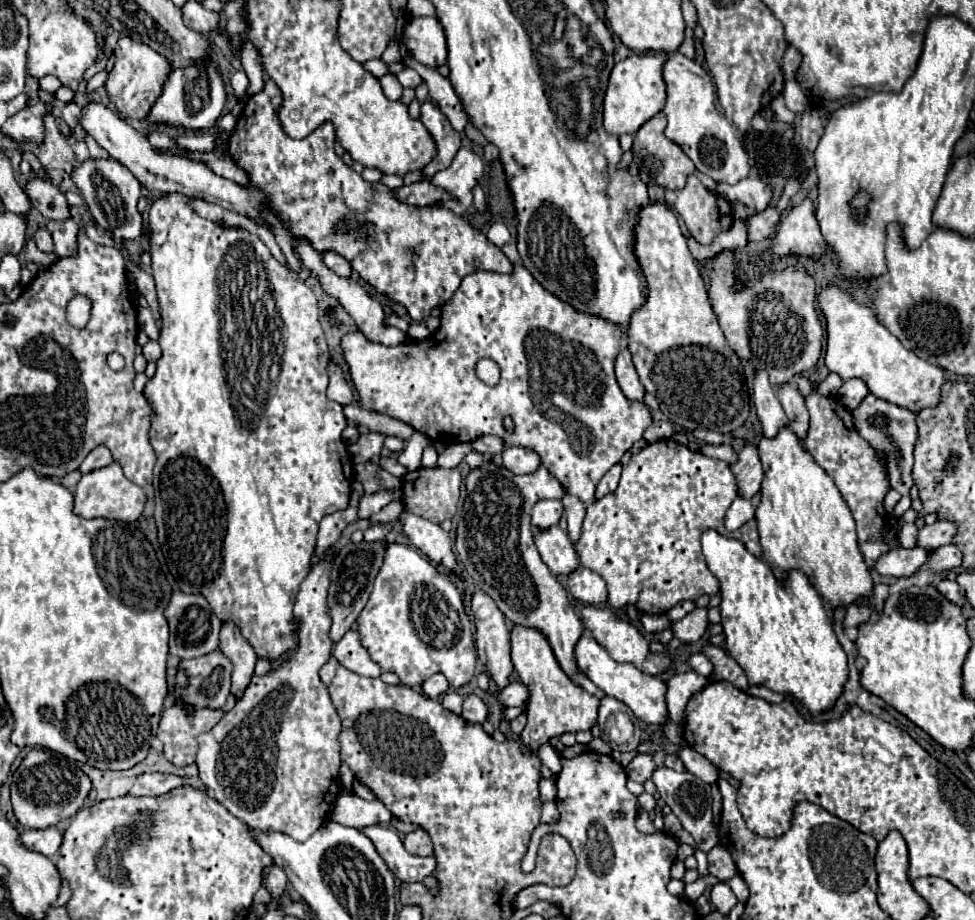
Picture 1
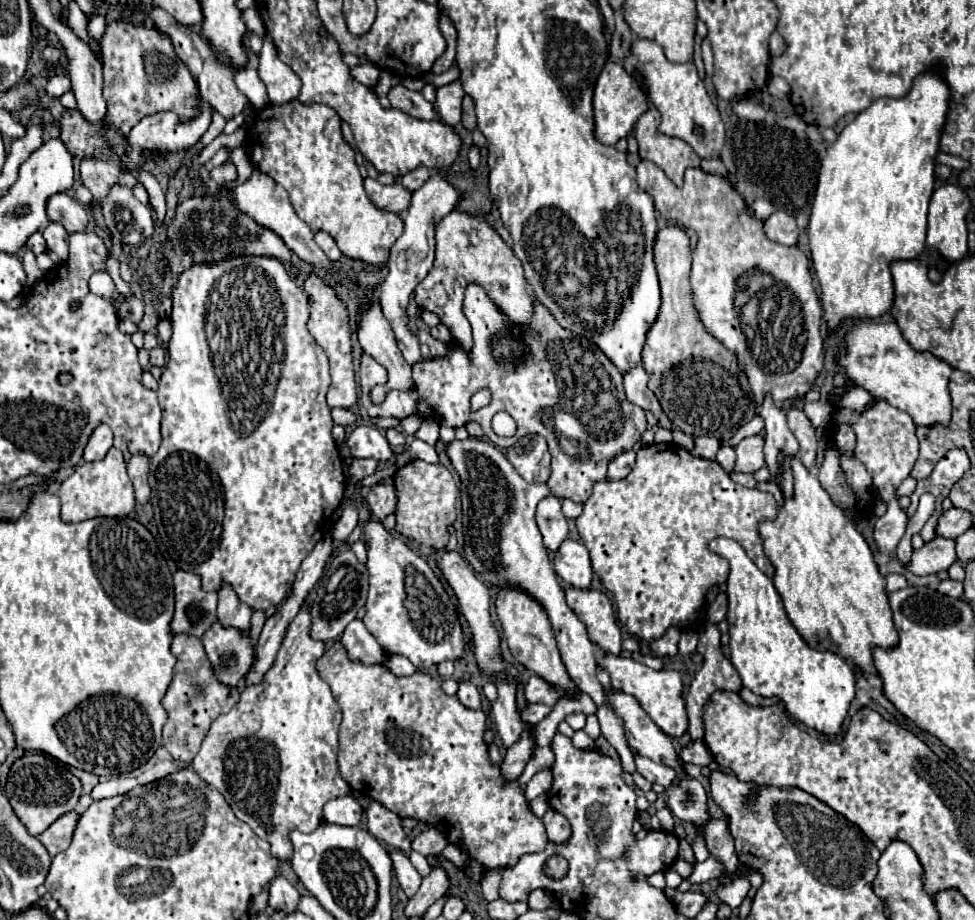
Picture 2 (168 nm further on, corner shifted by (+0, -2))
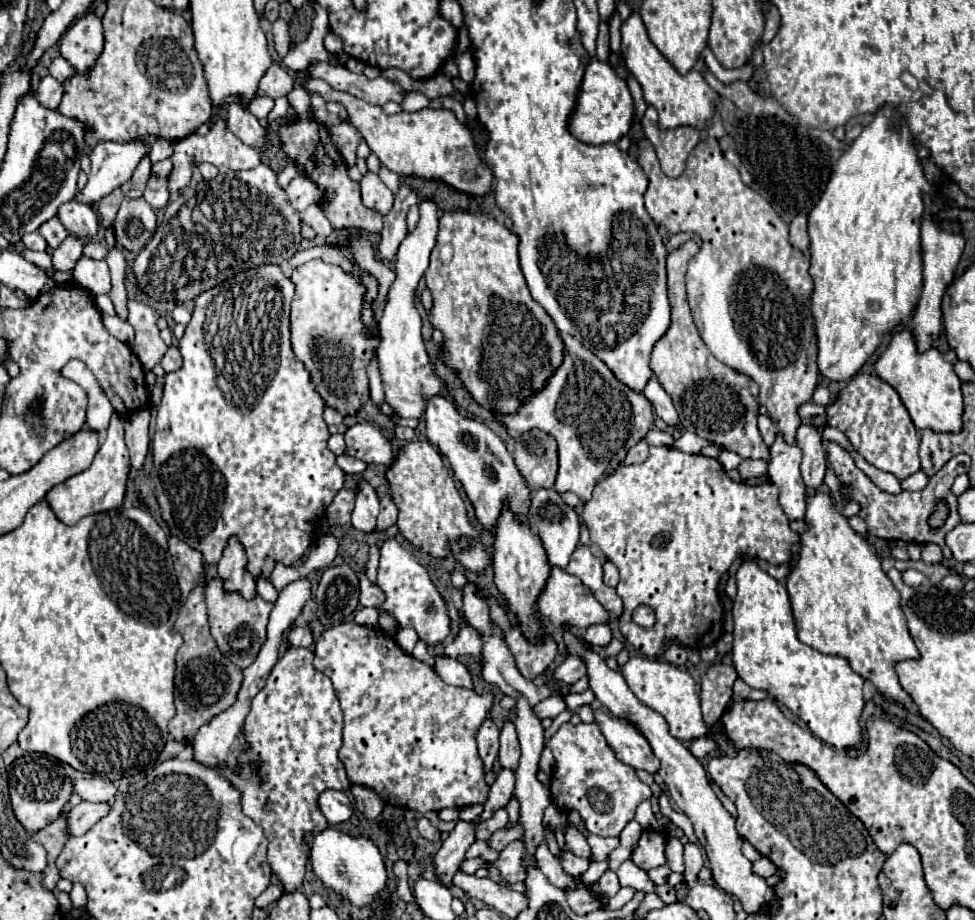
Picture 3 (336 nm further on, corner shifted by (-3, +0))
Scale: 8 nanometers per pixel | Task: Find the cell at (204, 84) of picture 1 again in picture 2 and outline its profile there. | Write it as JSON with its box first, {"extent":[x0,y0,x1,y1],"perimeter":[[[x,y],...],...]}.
{"extent":[120,104,212,172],"perimeter":[[[202,104],[202,114],[190,122],[180,122],[180,118],[174,112],[158,112],[146,116],[128,134],[128,146],[120,162],[122,168],[128,168],[128,172],[136,172],[142,164],[148,162],[148,156],[152,154],[166,156],[170,152],[180,152],[186,150],[188,146],[194,146],[200,140],[200,136],[208,130],[210,118],[212,118],[212,108],[208,104]]]}

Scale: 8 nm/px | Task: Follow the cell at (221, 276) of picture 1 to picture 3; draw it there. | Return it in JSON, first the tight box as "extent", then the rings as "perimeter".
{"extent":[151,266,345,580],"perimeter":[[[259,266],[251,270],[243,270],[235,274],[233,278],[205,290],[193,300],[193,312],[191,312],[191,322],[185,328],[183,338],[179,340],[179,352],[183,356],[183,366],[175,372],[169,372],[165,376],[165,386],[163,386],[163,398],[157,408],[157,428],[153,434],[151,450],[153,450],[153,488],[157,496],[157,504],[161,510],[161,518],[165,520],[169,532],[189,544],[191,548],[199,550],[209,566],[209,570],[215,570],[219,564],[219,558],[223,550],[229,544],[229,538],[237,538],[241,546],[245,548],[247,554],[247,572],[259,580],[271,580],[271,572],[277,564],[291,566],[299,562],[305,554],[305,550],[313,544],[317,538],[317,526],[321,518],[327,512],[327,506],[333,502],[333,496],[343,488],[345,482],[345,472],[337,466],[335,454],[327,448],[329,440],[329,430],[327,422],[323,420],[323,410],[325,402],[315,390],[315,382],[311,378],[311,372],[305,368],[303,362],[299,362],[293,354],[291,348],[291,330],[289,330],[289,314],[291,314],[291,302],[295,296],[295,284],[291,282],[289,276],[283,274],[279,266]]]}

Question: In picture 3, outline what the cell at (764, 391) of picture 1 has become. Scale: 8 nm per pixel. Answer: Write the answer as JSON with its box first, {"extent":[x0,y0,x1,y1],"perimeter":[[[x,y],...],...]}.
{"extent":[767,432,807,520],"perimeter":[[[779,432],[771,446],[771,460],[767,468],[769,480],[779,486],[779,504],[789,520],[803,520],[807,486],[801,478],[801,450],[797,444],[787,444]]]}

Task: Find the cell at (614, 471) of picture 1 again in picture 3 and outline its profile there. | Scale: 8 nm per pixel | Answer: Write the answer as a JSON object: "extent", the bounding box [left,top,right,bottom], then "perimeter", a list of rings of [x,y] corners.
{"extent":[623,440,649,464],"perimeter":[[[641,440],[641,442],[637,442],[629,452],[627,452],[627,456],[625,456],[625,460],[623,460],[623,464],[639,464],[639,462],[645,462],[647,460],[647,454],[649,454],[649,446],[645,444],[645,440]]]}

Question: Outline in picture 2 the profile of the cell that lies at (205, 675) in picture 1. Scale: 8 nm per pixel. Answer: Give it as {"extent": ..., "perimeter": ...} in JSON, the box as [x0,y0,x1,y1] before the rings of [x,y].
{"extent":[202,620,254,686],"perimeter":[[[218,620],[202,636],[204,648],[220,682],[236,686],[254,662],[254,642],[238,628],[224,628]]]}

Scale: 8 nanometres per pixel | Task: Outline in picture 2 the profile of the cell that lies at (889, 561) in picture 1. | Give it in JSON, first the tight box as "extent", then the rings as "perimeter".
{"extent":[908,536,956,576],"perimeter":[[[936,536],[932,542],[924,544],[924,548],[912,552],[908,568],[918,576],[926,576],[936,574],[940,570],[948,570],[956,560],[956,542]]]}

